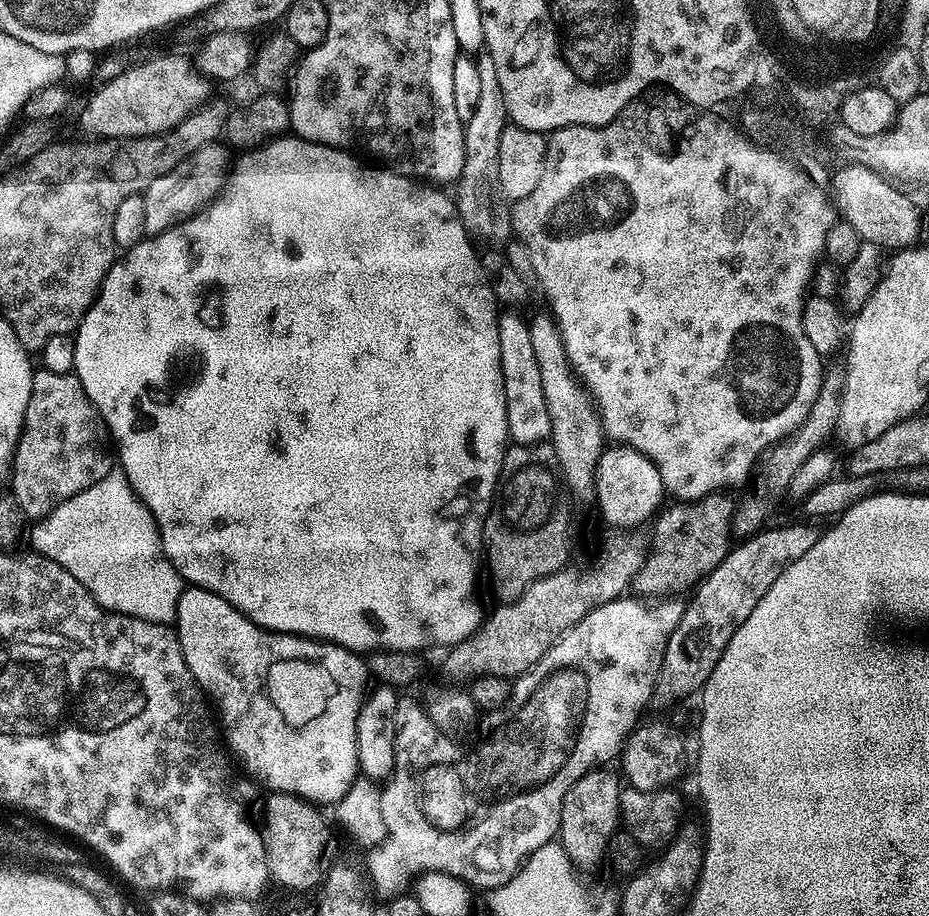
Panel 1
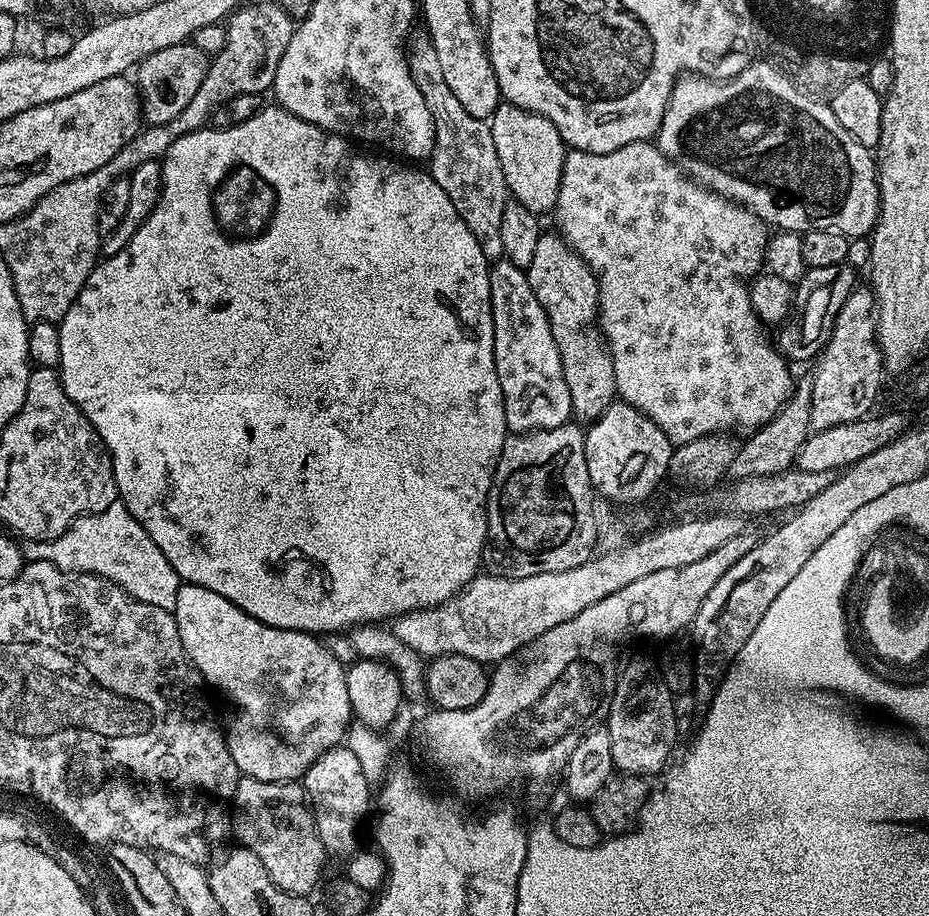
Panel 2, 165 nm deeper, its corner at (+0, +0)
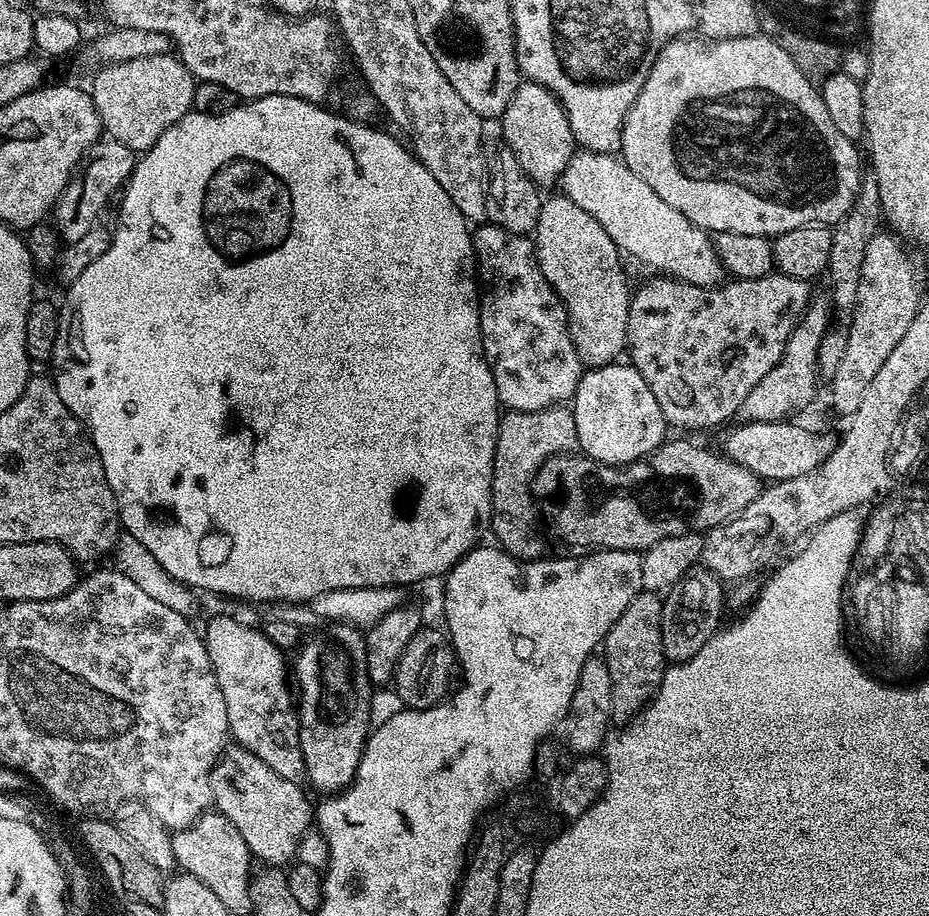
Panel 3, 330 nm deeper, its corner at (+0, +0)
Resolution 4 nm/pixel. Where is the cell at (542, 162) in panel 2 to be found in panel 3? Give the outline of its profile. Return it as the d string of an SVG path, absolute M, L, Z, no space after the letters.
M522 82L514 90L514 98L506 106L504 115L499 117L503 143L514 150L514 158L526 170L526 174L536 185L555 185L566 170L570 158L578 145L570 130L568 112L560 104L559 98L541 84Z

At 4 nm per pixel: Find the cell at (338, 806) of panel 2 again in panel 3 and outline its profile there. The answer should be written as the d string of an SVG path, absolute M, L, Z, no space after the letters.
M329 623L313 631L299 645L296 654L294 692L298 697L300 749L304 755L304 775L307 783L312 783L320 794L343 792L356 777L364 745L368 742L368 733L373 727L370 704L374 685L368 673L368 642L365 633L350 624Z

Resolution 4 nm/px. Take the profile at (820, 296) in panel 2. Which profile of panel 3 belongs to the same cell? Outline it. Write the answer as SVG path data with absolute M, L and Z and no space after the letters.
M656 274L651 278L653 280L646 281L637 292L635 289L630 296L626 352L629 357L632 355L630 357L632 367L642 374L642 378L646 378L646 386L650 386L650 394L654 394L654 398L658 398L658 406L664 415L665 425L672 427L673 424L676 428L716 428L719 424L727 425L729 423L727 420L731 416L735 417L739 413L742 402L746 402L746 394L750 394L750 390L754 390L754 386L758 386L758 382L762 382L762 378L766 378L766 374L770 374L770 370L774 370L774 366L778 366L778 362L786 350L790 334L814 299L813 285L807 280L791 280L788 276L779 274L749 280L732 278L727 282L717 284L714 288L699 288L684 280L663 274Z

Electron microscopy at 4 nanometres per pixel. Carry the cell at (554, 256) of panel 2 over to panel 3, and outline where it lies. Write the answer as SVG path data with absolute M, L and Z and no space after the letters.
M557 194L540 205L534 243L538 266L568 311L568 329L581 365L589 369L617 363L628 346L630 287L622 253L610 234L582 206Z

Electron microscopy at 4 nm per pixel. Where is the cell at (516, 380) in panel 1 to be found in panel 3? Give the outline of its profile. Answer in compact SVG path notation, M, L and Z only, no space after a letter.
M485 222L472 232L472 252L476 255L476 267L478 269L478 280L482 285L480 292L480 333L482 334L482 346L484 357L494 374L494 386L498 390L498 398L505 409L514 412L533 412L534 410L546 410L563 405L571 401L576 395L576 387L582 375L582 365L578 358L578 350L572 341L572 335L568 329L568 311L564 303L558 298L558 294L546 282L546 274L542 274L542 266L538 266L535 243L528 236L512 234L510 230L502 230L496 224Z

